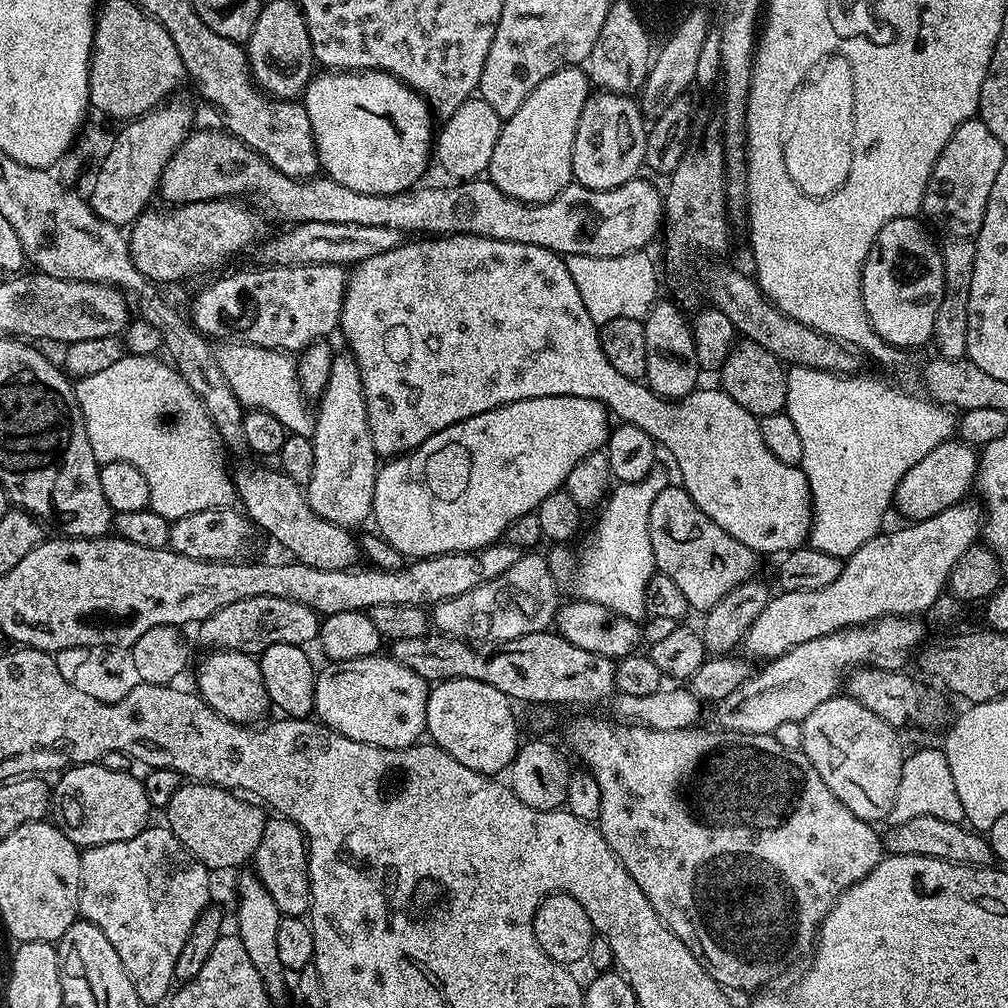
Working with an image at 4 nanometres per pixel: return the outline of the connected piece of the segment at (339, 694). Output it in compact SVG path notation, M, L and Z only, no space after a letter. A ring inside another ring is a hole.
M388 654L337 660L325 665L325 668L321 667L317 671L314 686L314 716L319 723L346 738L354 738L354 742L366 742L383 748L408 748L425 735L426 702L430 684L414 674L414 670L406 670L406 666L402 666Z

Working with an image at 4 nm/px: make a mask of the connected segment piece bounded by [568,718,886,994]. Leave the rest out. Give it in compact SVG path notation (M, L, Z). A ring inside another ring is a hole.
M615 719L576 720L568 728L568 744L580 755L585 769L591 772L598 790L602 794L602 810L598 827L606 838L610 850L614 850L622 866L638 882L642 894L650 898L650 906L662 918L662 922L685 944L698 958L698 962L707 968L717 984L725 990L737 988L740 992L755 993L763 989L772 980L776 967L787 956L800 956L813 951L820 924L828 911L834 907L841 894L851 884L857 884L885 855L886 849L878 831L875 832L869 821L858 818L822 782L818 770L804 756L803 751L786 750L776 741L775 735L746 734L745 732L711 732L708 728L693 726L682 730L650 730L641 724L626 724Z

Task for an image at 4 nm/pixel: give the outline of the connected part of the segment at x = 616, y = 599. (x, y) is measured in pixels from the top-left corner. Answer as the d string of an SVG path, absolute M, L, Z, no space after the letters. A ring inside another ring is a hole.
M657 466L640 483L617 483L611 489L603 505L605 508L596 526L594 537L583 550L574 572L574 584L577 590L575 593L581 599L598 602L611 612L622 617L630 617L631 620L639 621L645 615L646 583L656 572L656 559L649 534L650 509L654 499L669 485L669 482L665 472Z

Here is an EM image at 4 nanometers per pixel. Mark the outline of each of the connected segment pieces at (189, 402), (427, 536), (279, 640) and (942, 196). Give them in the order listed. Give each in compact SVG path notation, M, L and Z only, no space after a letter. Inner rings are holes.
M125 356L118 362L114 362L106 370L101 370L99 374L79 377L75 381L76 401L82 410L82 418L86 426L86 434L90 438L90 450L94 450L94 458L97 464L109 464L110 462L130 462L130 466L138 466L142 470L142 478L146 478L146 486L150 486L150 507L162 518L174 521L178 518L186 518L186 514L198 514L198 510L210 510L211 508L226 508L234 500L234 480L230 475L230 468L224 465L222 451L222 441L216 434L216 427L212 424L212 419L208 417L208 412L204 409L204 404L196 397L194 390L176 371L171 363L163 364L156 356Z
M551 396L550 398L526 398L518 402L510 402L501 408L478 414L474 418L466 418L454 426L446 426L446 430L438 430L438 434L426 438L412 451L389 459L385 463L388 465L385 468L383 465L377 471L374 502L372 503L372 516L377 524L375 527L378 529L379 535L385 536L390 542L390 546L394 546L406 558L441 556L447 552L473 552L479 548L485 548L488 544L497 543L510 526L510 522L514 522L514 518L522 518L522 514L535 512L542 502L542 498L546 498L546 494L561 491L567 485L570 470L574 470L574 466L578 462L582 462L582 458L586 458L586 454L603 449L610 431L608 420L610 421L608 409L596 400L574 398L573 396Z
M263 596L242 598L238 602L230 602L230 606L222 606L222 610L200 621L198 631L201 642L209 644L209 649L259 654L275 644L308 646L311 640L313 643L319 637L320 622L318 613L302 602Z
M973 118L962 122L954 134L950 134L950 142L938 154L938 162L934 162L934 170L930 174L930 182L924 191L923 215L928 215L927 223L940 245L942 254L942 270L944 271L944 293L942 306L938 306L938 314L934 318L934 330L931 343L936 344L935 355L941 360L963 360L966 350L966 318L970 302L970 278L974 278L974 254L978 230L982 230L982 218L986 214L986 202L990 202L990 190L998 179L998 170L1002 170L1002 162L1006 158L1006 146L990 134L986 122Z

